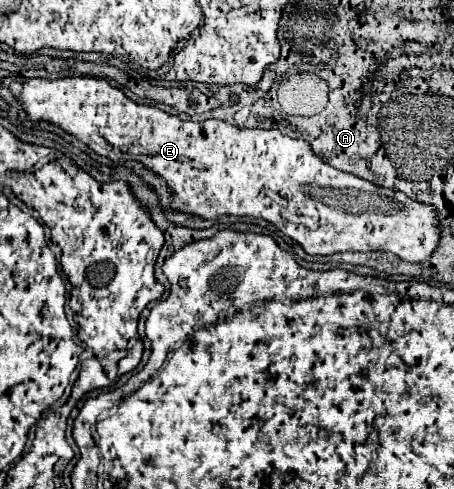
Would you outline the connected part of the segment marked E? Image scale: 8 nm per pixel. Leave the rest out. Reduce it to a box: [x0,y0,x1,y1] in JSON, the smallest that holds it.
[16,76,438,262]

